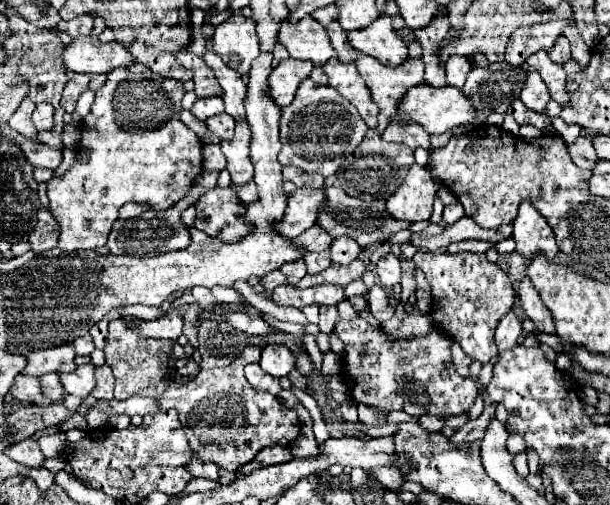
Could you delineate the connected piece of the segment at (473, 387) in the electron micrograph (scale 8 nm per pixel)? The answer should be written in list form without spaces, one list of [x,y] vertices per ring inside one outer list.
[[[361,317],[353,321],[337,321],[335,333],[345,343],[345,357],[343,357],[343,377],[349,385],[349,397],[355,399],[355,403],[365,403],[371,407],[377,407],[381,411],[405,411],[413,417],[421,415],[435,415],[439,419],[445,419],[449,415],[461,415],[465,413],[473,401],[479,395],[477,383],[471,377],[457,375],[453,361],[451,361],[451,343],[453,339],[431,331],[425,337],[411,337],[411,339],[397,339],[385,337],[379,329],[373,329],[363,321]]]

